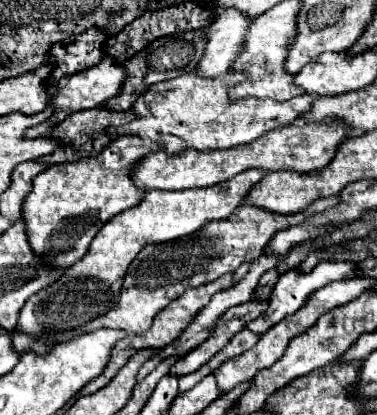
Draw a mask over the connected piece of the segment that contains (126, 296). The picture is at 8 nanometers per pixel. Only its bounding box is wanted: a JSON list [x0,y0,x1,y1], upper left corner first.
[93,195,337,335]

